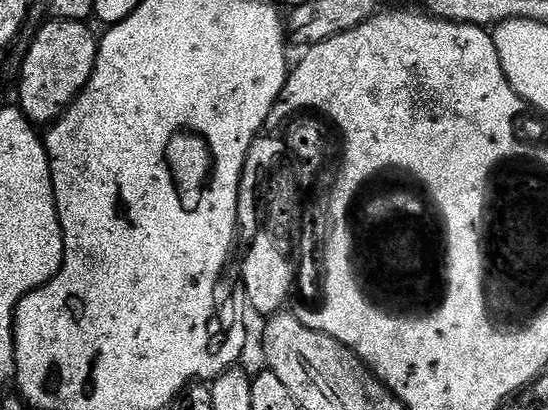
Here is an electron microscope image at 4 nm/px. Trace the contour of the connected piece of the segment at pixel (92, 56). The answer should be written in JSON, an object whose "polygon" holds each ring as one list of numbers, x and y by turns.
{"polygon":[[46,20,46,25,33,37,25,62,21,65,21,86,17,93,21,96,19,107,25,118,34,126,48,127,69,108,91,79,97,62,98,34,93,34,84,21]]}

